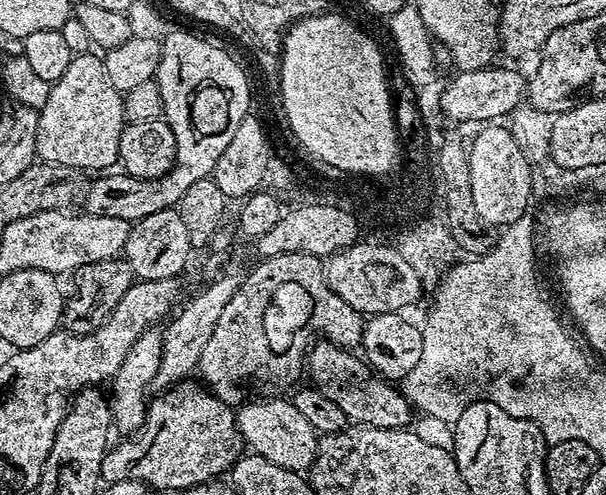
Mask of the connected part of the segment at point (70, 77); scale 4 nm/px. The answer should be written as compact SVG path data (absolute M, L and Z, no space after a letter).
M95 53L72 57L69 69L65 69L65 73L61 73L57 82L50 86L48 101L38 110L36 156L42 162L60 163L84 173L103 173L114 168L111 166L119 163L119 142L125 126L123 95L115 88L113 81L109 81L102 58Z

